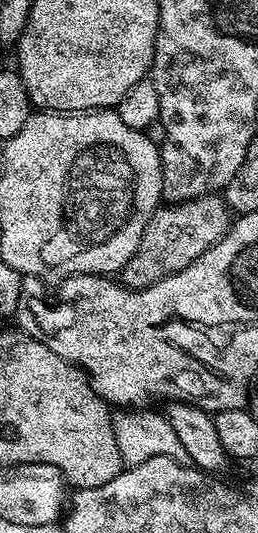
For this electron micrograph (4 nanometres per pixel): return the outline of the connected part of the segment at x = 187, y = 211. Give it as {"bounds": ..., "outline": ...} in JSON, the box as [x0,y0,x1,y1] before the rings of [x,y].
{"bounds":[121,195,233,289],"outline":[[[219,195],[195,197],[192,201],[176,201],[166,207],[156,209],[154,215],[151,216],[141,235],[141,243],[137,243],[137,251],[133,251],[129,263],[125,263],[125,267],[121,271],[122,284],[129,289],[144,289],[185,267],[189,267],[189,263],[196,261],[209,247],[216,245],[233,224],[232,210],[228,209],[226,200]]]}

